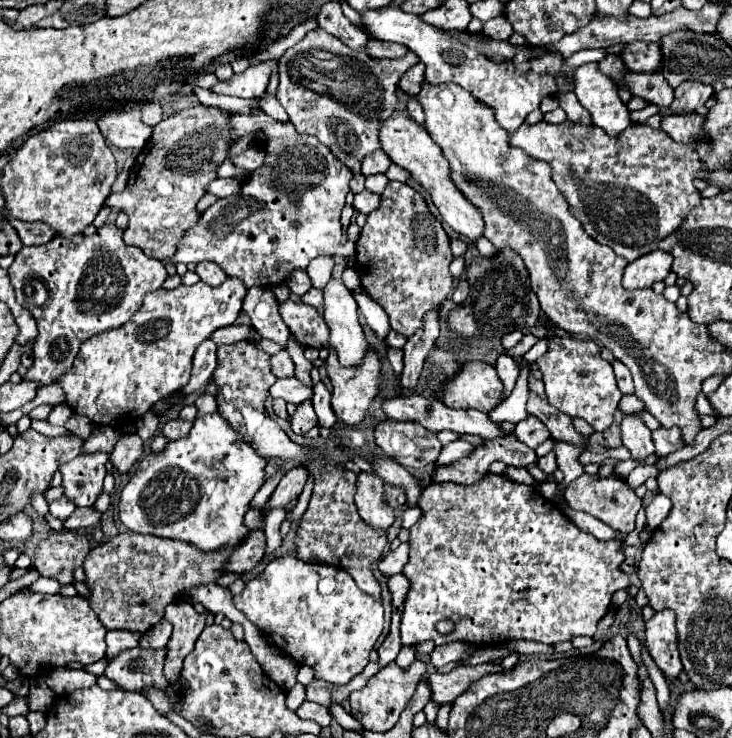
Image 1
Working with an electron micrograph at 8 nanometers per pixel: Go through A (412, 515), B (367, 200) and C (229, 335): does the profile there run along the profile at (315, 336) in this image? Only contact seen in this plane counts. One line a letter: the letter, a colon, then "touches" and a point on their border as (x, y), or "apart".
A: apart
B: apart
C: apart

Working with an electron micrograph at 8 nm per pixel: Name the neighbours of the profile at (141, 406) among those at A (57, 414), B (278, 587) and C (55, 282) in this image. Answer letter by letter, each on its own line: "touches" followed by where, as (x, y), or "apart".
A: touches (67, 406)
B: apart
C: touches (106, 330)

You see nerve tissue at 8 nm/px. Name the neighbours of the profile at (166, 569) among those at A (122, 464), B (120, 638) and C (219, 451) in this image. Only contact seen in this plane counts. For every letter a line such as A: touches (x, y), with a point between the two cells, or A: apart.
A: apart
B: touches (124, 629)
C: touches (183, 541)

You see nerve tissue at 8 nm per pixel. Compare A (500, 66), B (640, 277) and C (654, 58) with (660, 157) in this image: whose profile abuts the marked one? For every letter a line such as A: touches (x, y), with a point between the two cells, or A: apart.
A: touches (518, 127)
B: touches (644, 255)
C: apart

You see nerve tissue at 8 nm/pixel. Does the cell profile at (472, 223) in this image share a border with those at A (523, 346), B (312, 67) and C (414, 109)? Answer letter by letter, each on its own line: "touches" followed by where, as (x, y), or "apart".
A: apart
B: touches (381, 127)
C: touches (414, 120)

